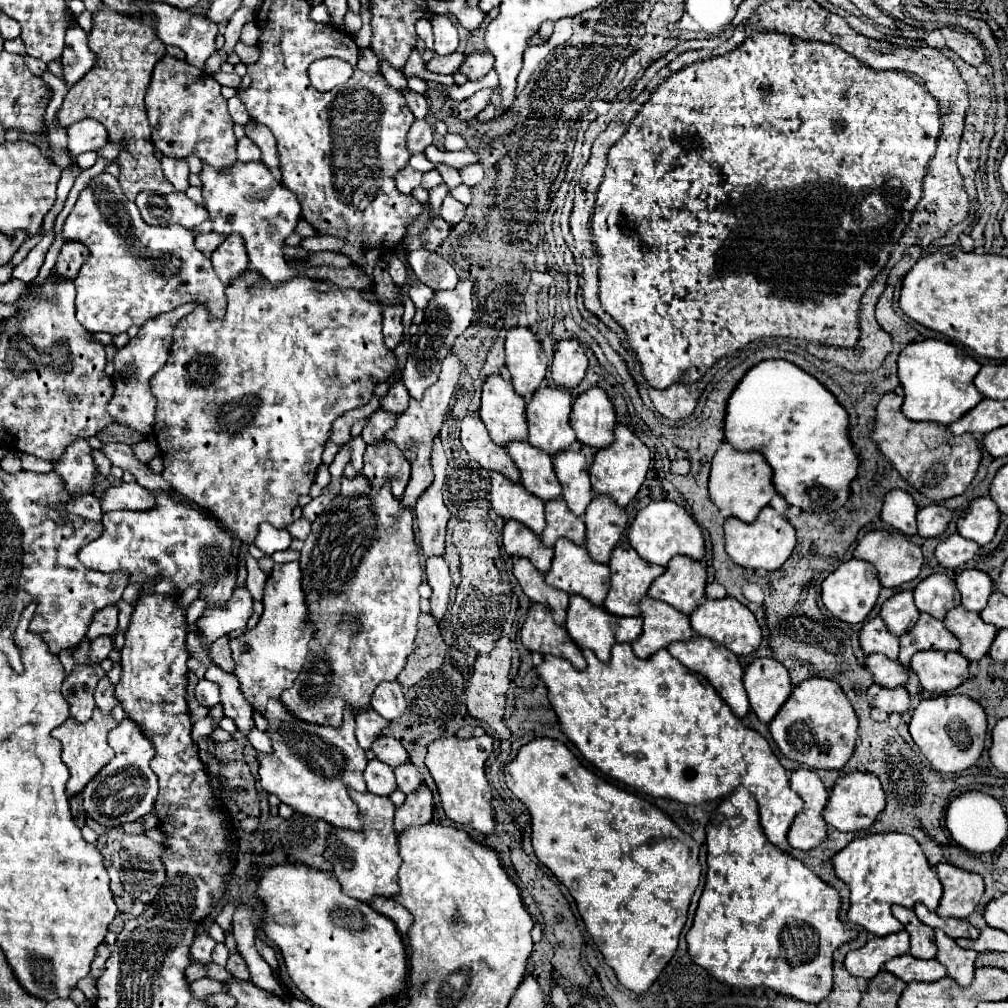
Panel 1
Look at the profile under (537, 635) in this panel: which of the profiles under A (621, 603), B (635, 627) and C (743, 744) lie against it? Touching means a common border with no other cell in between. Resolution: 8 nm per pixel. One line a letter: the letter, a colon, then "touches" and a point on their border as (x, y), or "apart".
A: apart
B: touches (571, 637)
C: touches (570, 661)

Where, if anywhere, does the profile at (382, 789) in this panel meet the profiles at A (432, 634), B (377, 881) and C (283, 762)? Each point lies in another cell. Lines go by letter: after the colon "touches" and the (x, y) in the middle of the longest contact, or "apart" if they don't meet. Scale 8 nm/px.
A: apart
B: touches (378, 795)
C: touches (364, 777)

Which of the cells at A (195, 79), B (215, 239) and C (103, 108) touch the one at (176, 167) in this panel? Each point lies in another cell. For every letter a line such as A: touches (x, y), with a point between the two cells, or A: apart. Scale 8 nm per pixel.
A: touches (173, 158)
B: apart
C: touches (165, 178)

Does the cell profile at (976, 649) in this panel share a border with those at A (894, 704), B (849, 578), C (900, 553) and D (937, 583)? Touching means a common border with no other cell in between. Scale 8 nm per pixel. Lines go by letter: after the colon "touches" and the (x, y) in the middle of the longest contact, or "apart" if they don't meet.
A: apart
B: apart
C: apart
D: touches (951, 609)

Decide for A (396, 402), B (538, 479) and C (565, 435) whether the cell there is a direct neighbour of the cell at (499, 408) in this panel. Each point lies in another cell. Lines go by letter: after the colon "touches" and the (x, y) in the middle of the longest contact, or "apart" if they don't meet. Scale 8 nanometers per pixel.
A: apart
B: touches (516, 440)
C: touches (526, 420)

